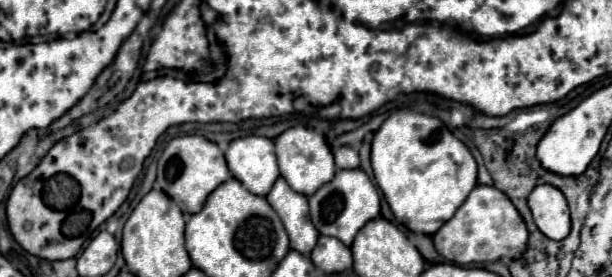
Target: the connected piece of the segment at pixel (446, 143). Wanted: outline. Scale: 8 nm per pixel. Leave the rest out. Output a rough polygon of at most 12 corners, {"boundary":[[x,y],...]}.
{"boundary":[[399,109],[371,167],[395,219],[433,235],[477,185],[463,141]]}

